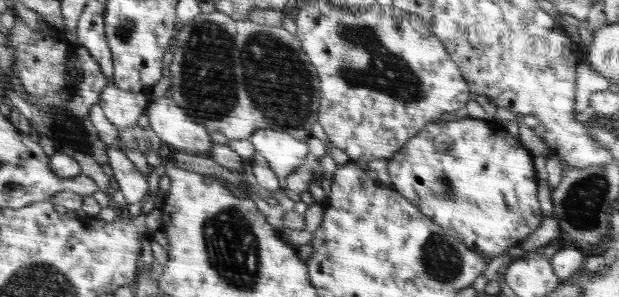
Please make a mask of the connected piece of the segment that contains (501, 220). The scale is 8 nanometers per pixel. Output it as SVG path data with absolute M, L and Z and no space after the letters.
M462 113L428 124L392 159L387 160L387 170L394 190L410 200L448 235L489 260L507 254L512 246L520 245L530 233L540 228L544 219L537 196L539 179L532 154L506 129L492 121L473 119Z

